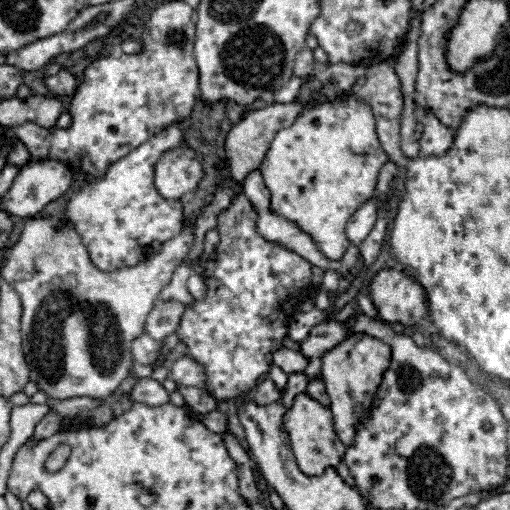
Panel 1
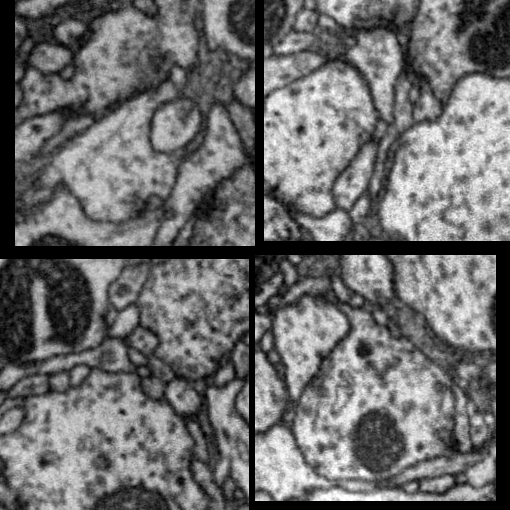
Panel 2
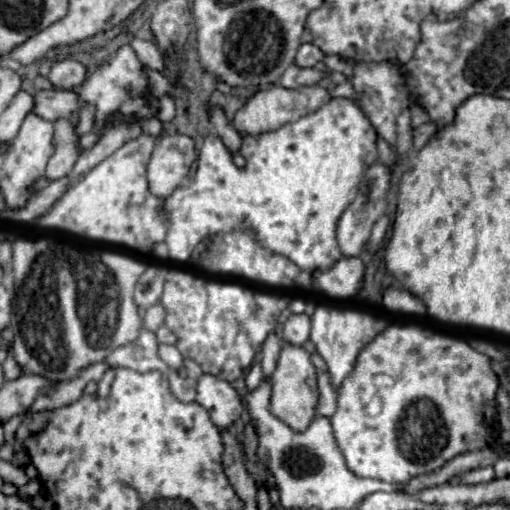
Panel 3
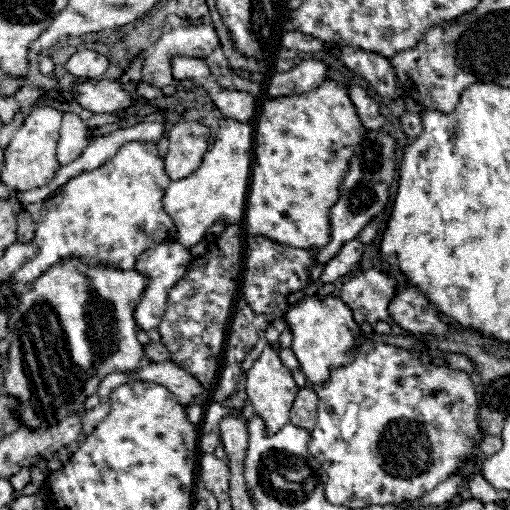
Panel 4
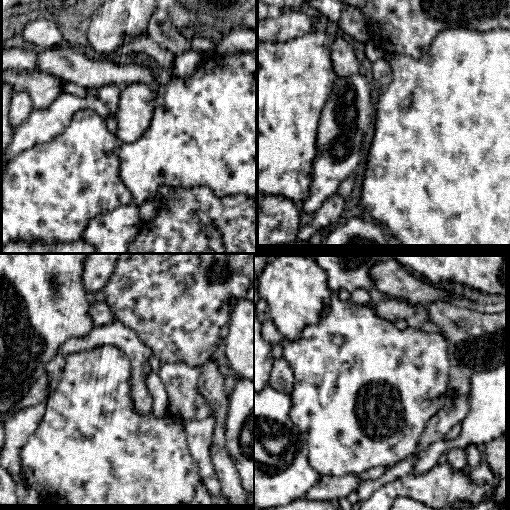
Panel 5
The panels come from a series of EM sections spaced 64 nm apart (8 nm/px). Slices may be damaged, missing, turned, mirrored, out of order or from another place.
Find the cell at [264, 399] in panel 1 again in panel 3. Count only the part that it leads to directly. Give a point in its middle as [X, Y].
[255, 376]

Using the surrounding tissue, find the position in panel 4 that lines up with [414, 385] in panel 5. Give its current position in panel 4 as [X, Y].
[439, 424]

